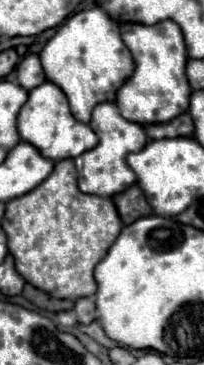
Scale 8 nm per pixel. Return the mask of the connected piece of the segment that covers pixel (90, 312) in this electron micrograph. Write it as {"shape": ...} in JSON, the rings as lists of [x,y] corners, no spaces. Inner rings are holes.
{"shape":[[[91,296],[87,298],[79,298],[75,302],[75,314],[77,314],[77,320],[81,324],[91,324],[95,320],[95,300]]]}

